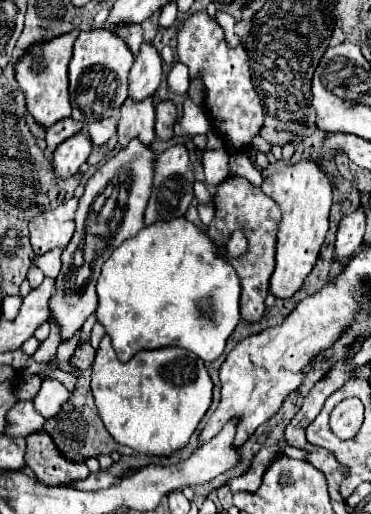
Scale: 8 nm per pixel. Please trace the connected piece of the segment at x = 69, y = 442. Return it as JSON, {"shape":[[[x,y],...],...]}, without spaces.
{"shape":[[[90,369],[78,373],[78,383],[74,393],[70,395],[68,403],[64,405],[64,411],[60,413],[58,419],[50,419],[46,423],[46,433],[54,439],[56,447],[70,459],[70,461],[84,461],[86,457],[96,457],[98,453],[114,453],[118,451],[120,455],[132,455],[134,451],[128,447],[118,445],[102,425],[102,419],[94,407],[92,391],[90,391]]]}

